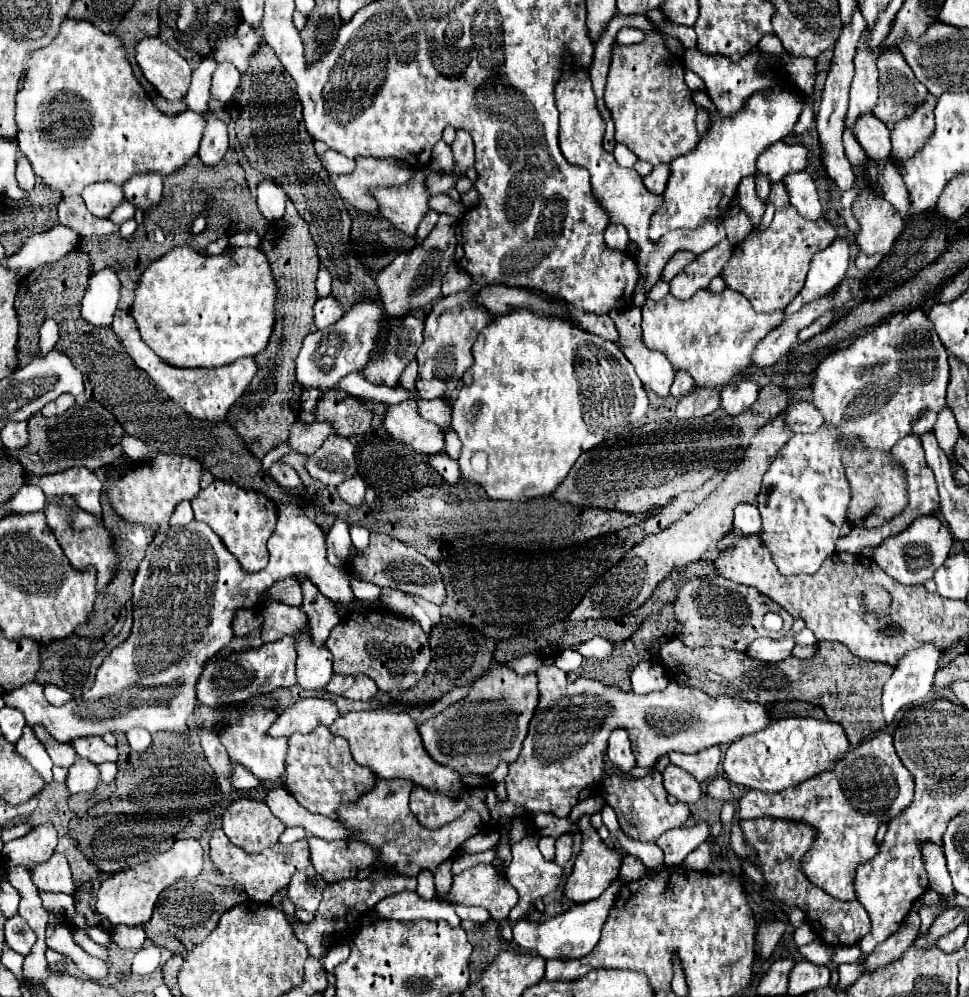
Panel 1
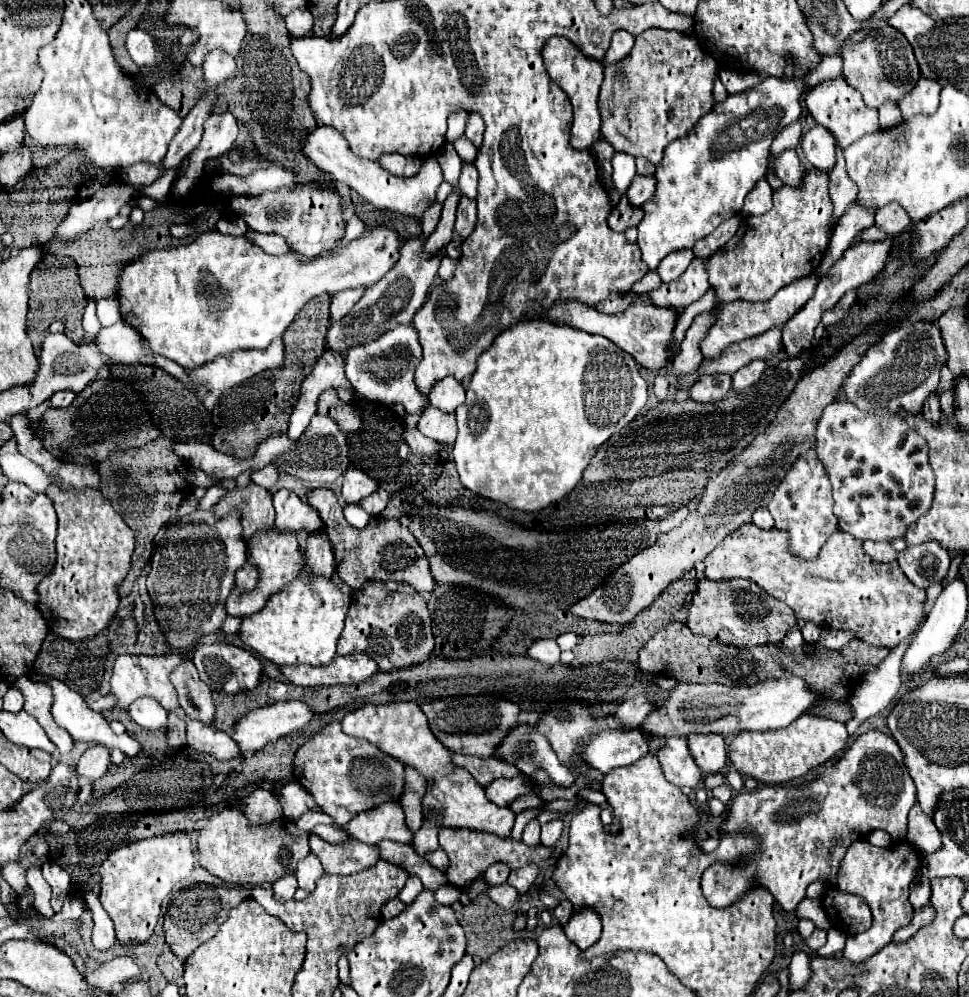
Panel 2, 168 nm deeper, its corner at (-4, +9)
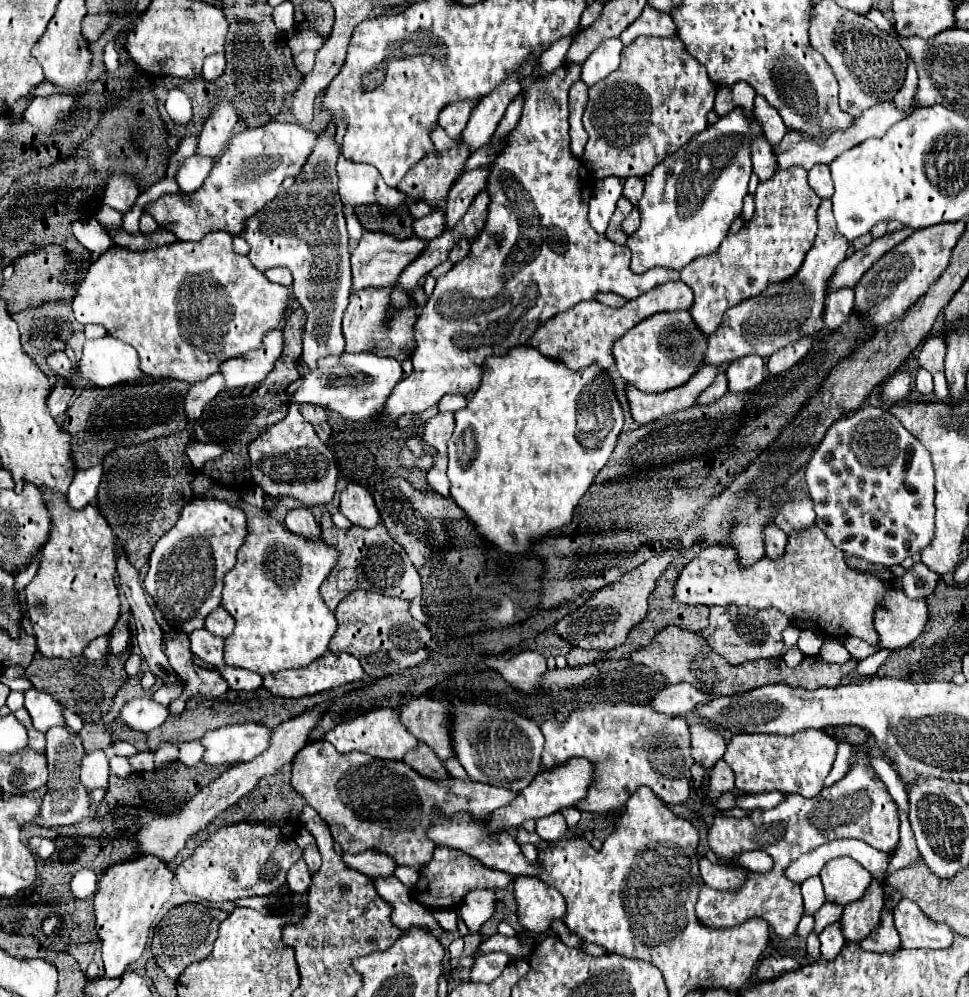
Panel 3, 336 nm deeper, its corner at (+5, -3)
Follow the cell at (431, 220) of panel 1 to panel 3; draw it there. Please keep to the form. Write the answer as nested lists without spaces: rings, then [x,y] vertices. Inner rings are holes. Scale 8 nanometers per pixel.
[[[435,210],[433,214],[415,220],[413,222],[413,232],[421,240],[433,240],[445,232],[445,214],[441,210]]]

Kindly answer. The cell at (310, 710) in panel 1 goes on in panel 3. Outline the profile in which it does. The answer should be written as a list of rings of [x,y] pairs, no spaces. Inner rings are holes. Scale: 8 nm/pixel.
[[[261,722],[231,724],[207,732],[201,738],[207,752],[203,762],[207,764],[241,764],[249,762],[269,748],[273,728]]]

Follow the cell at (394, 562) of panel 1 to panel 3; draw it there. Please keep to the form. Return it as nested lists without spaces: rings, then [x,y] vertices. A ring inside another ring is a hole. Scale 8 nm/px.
[[[323,512],[323,516],[321,516],[321,540],[339,552],[337,564],[333,566],[331,574],[321,584],[321,596],[331,610],[335,610],[337,604],[349,592],[353,592],[357,588],[365,588],[365,590],[373,590],[373,592],[385,592],[387,596],[397,596],[403,600],[415,600],[421,596],[419,572],[413,568],[405,550],[395,540],[391,540],[383,522],[379,522],[373,528],[353,526],[351,530],[343,532],[343,530],[337,530],[337,526],[331,522],[331,514]]]

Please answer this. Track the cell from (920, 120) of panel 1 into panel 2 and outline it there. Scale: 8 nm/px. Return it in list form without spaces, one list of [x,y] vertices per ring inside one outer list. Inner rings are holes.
[[[920,78],[918,84],[914,86],[914,90],[910,90],[902,98],[902,104],[898,104],[902,110],[902,118],[910,120],[916,114],[932,114],[938,108],[940,90],[942,90],[942,86],[936,80]]]

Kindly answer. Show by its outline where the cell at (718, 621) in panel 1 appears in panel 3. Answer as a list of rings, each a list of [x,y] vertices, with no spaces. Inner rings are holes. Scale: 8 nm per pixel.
[[[709,606],[709,624],[701,630],[701,636],[707,644],[723,656],[731,666],[743,664],[747,660],[773,658],[783,652],[781,632],[789,626],[789,618],[775,608],[769,610],[751,610],[745,606]]]

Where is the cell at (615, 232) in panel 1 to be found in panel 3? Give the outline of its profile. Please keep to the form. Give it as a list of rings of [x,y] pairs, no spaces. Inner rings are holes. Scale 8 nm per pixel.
[[[633,208],[633,212],[623,220],[621,228],[623,228],[623,232],[625,232],[625,234],[631,234],[633,230],[637,230],[637,228],[639,228],[639,212],[637,212],[637,208]]]

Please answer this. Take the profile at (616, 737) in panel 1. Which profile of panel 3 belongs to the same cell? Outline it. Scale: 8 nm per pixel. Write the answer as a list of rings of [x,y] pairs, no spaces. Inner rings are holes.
[[[679,682],[675,686],[659,690],[647,704],[655,712],[665,712],[669,716],[683,716],[683,714],[691,712],[697,704],[703,704],[707,700],[709,700],[709,696],[705,692],[699,692],[697,688],[693,688],[687,682]]]

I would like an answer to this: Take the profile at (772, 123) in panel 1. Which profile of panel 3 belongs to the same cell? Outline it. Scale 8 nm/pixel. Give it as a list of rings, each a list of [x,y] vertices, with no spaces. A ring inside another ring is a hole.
[[[729,112],[727,116],[723,116],[723,118],[719,118],[715,124],[711,124],[705,132],[699,132],[697,136],[693,136],[691,140],[689,140],[689,144],[685,144],[683,148],[679,148],[677,152],[673,152],[671,156],[667,156],[661,164],[657,164],[657,168],[653,168],[653,172],[649,174],[649,176],[645,176],[645,194],[643,194],[643,198],[639,200],[639,204],[637,204],[637,208],[639,208],[639,212],[641,212],[641,226],[639,226],[639,230],[637,232],[633,232],[631,236],[629,236],[629,240],[627,240],[627,248],[631,250],[631,270],[635,272],[635,274],[643,274],[643,272],[647,272],[649,268],[655,268],[655,266],[663,266],[663,268],[669,268],[669,270],[681,270],[683,266],[687,266],[691,260],[695,260],[697,256],[707,256],[707,254],[713,254],[717,248],[719,248],[719,244],[721,244],[721,240],[727,236],[727,230],[729,230],[729,226],[731,226],[731,222],[741,214],[741,208],[743,208],[743,198],[745,198],[745,194],[747,194],[747,182],[749,182],[749,178],[751,178],[751,172],[753,172],[753,168],[751,168],[751,144],[753,144],[753,140],[757,140],[759,136],[763,136],[763,126],[761,126],[761,122],[755,118],[755,116],[745,116],[745,114],[741,114],[741,112]],[[727,136],[735,136],[735,144],[725,144],[727,142]]]

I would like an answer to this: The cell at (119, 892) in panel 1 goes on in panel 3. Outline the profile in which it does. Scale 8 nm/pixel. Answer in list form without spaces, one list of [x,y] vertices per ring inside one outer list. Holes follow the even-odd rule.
[[[139,856],[133,860],[117,862],[103,872],[99,890],[93,898],[93,908],[97,918],[97,934],[101,940],[105,976],[117,978],[131,962],[141,958],[147,944],[149,928],[161,906],[173,894],[173,880],[175,872],[157,856]]]

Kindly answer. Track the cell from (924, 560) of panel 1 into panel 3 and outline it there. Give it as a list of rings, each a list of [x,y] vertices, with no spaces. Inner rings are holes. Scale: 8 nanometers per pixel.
[[[915,562],[899,580],[901,590],[909,596],[909,598],[927,598],[933,594],[935,586],[939,582],[937,572],[929,570],[925,564]]]

